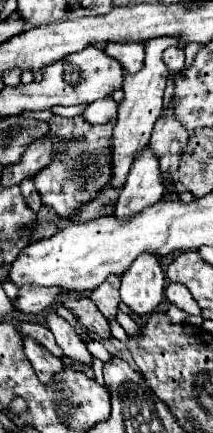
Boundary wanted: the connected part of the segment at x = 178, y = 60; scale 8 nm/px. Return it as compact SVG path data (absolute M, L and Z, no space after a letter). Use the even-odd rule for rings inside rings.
M173 46L173 48L165 50L163 58L165 58L165 66L167 66L171 72L181 70L181 68L185 66L185 52L183 52L181 46Z

